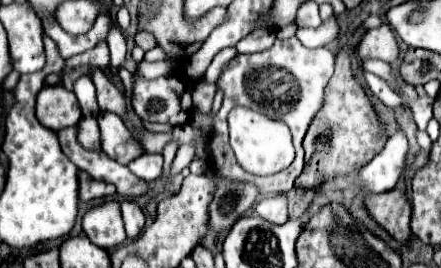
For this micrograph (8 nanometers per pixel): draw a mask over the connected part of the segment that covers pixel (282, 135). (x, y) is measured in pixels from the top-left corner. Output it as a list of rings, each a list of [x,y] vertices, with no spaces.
[[[237,106],[228,116],[229,143],[235,151],[237,163],[253,175],[271,175],[291,165],[295,151],[291,143],[291,131],[285,123],[277,119],[269,119],[259,111],[251,111],[247,107]]]

